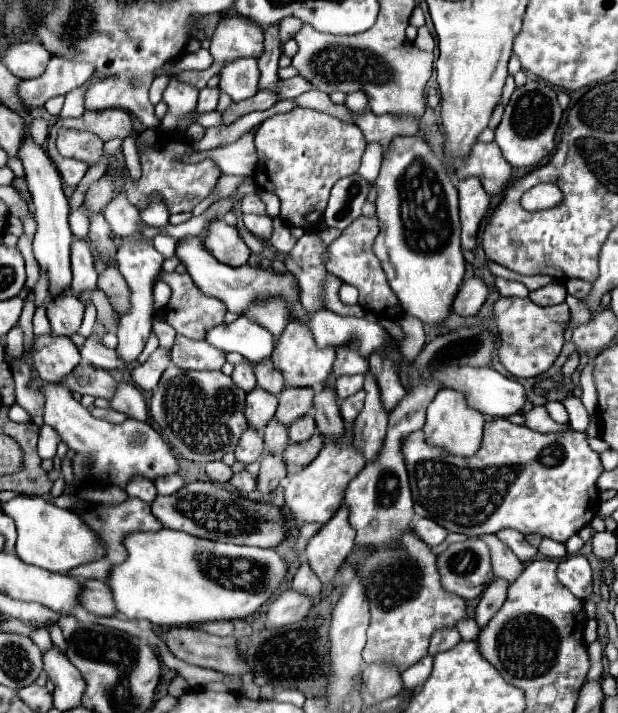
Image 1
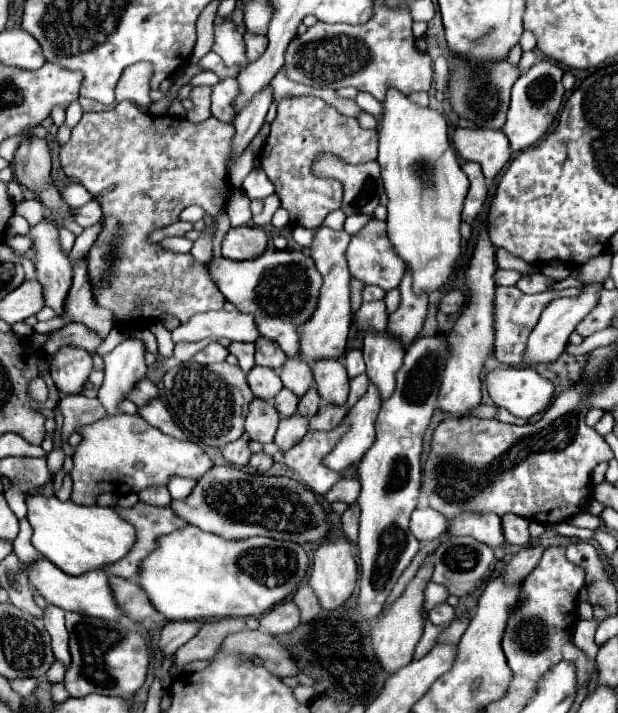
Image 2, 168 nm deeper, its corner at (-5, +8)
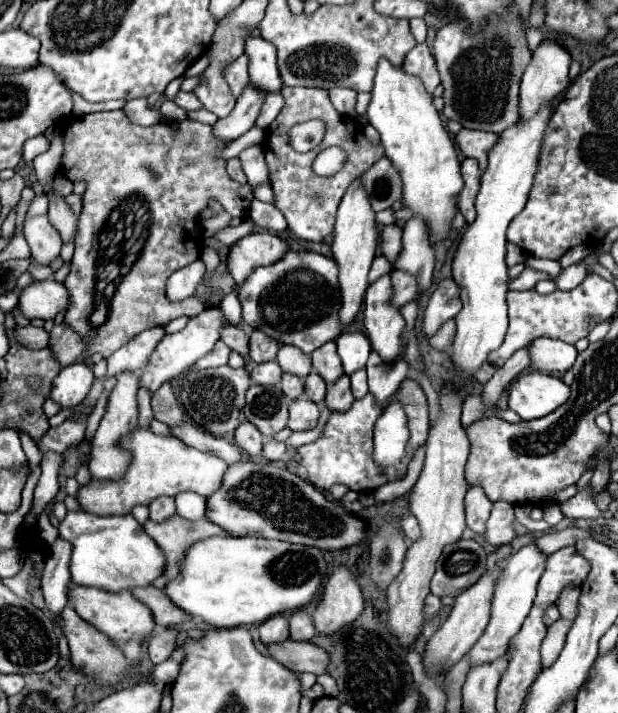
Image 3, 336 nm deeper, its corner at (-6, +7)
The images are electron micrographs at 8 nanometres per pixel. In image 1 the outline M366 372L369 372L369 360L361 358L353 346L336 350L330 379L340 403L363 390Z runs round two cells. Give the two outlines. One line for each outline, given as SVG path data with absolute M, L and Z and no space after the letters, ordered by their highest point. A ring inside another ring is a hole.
M344 346L336 350L330 379L344 378L345 375L365 374L369 372L369 360L361 358L353 346Z
M365 374L357 375L345 375L344 378L335 379L332 381L331 385L335 394L337 395L337 400L346 400L351 395L358 393L358 391L363 390L365 382Z

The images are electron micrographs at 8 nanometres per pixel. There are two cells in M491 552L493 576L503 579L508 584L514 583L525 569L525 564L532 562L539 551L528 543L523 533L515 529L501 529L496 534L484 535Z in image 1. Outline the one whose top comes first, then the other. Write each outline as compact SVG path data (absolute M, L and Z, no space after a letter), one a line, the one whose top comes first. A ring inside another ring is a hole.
M501 529L496 533L496 538L510 547L522 563L532 562L539 555L538 549L528 543L523 533L515 529Z
M496 534L484 535L481 539L485 540L491 552L493 576L503 579L508 584L514 583L524 571L525 563L516 557L510 547L501 543L500 539L496 538Z

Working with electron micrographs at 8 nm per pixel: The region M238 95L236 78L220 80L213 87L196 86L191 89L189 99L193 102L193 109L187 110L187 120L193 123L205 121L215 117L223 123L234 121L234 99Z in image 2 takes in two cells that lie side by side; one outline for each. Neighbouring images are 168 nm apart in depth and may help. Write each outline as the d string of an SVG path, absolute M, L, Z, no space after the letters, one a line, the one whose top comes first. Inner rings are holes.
M236 78L220 80L212 87L210 92L211 116L223 123L230 124L234 121L234 99L238 95L238 83Z
M196 86L191 89L189 99L193 102L193 109L187 110L186 118L188 121L198 123L212 117L210 110L210 92L212 92L211 86Z

